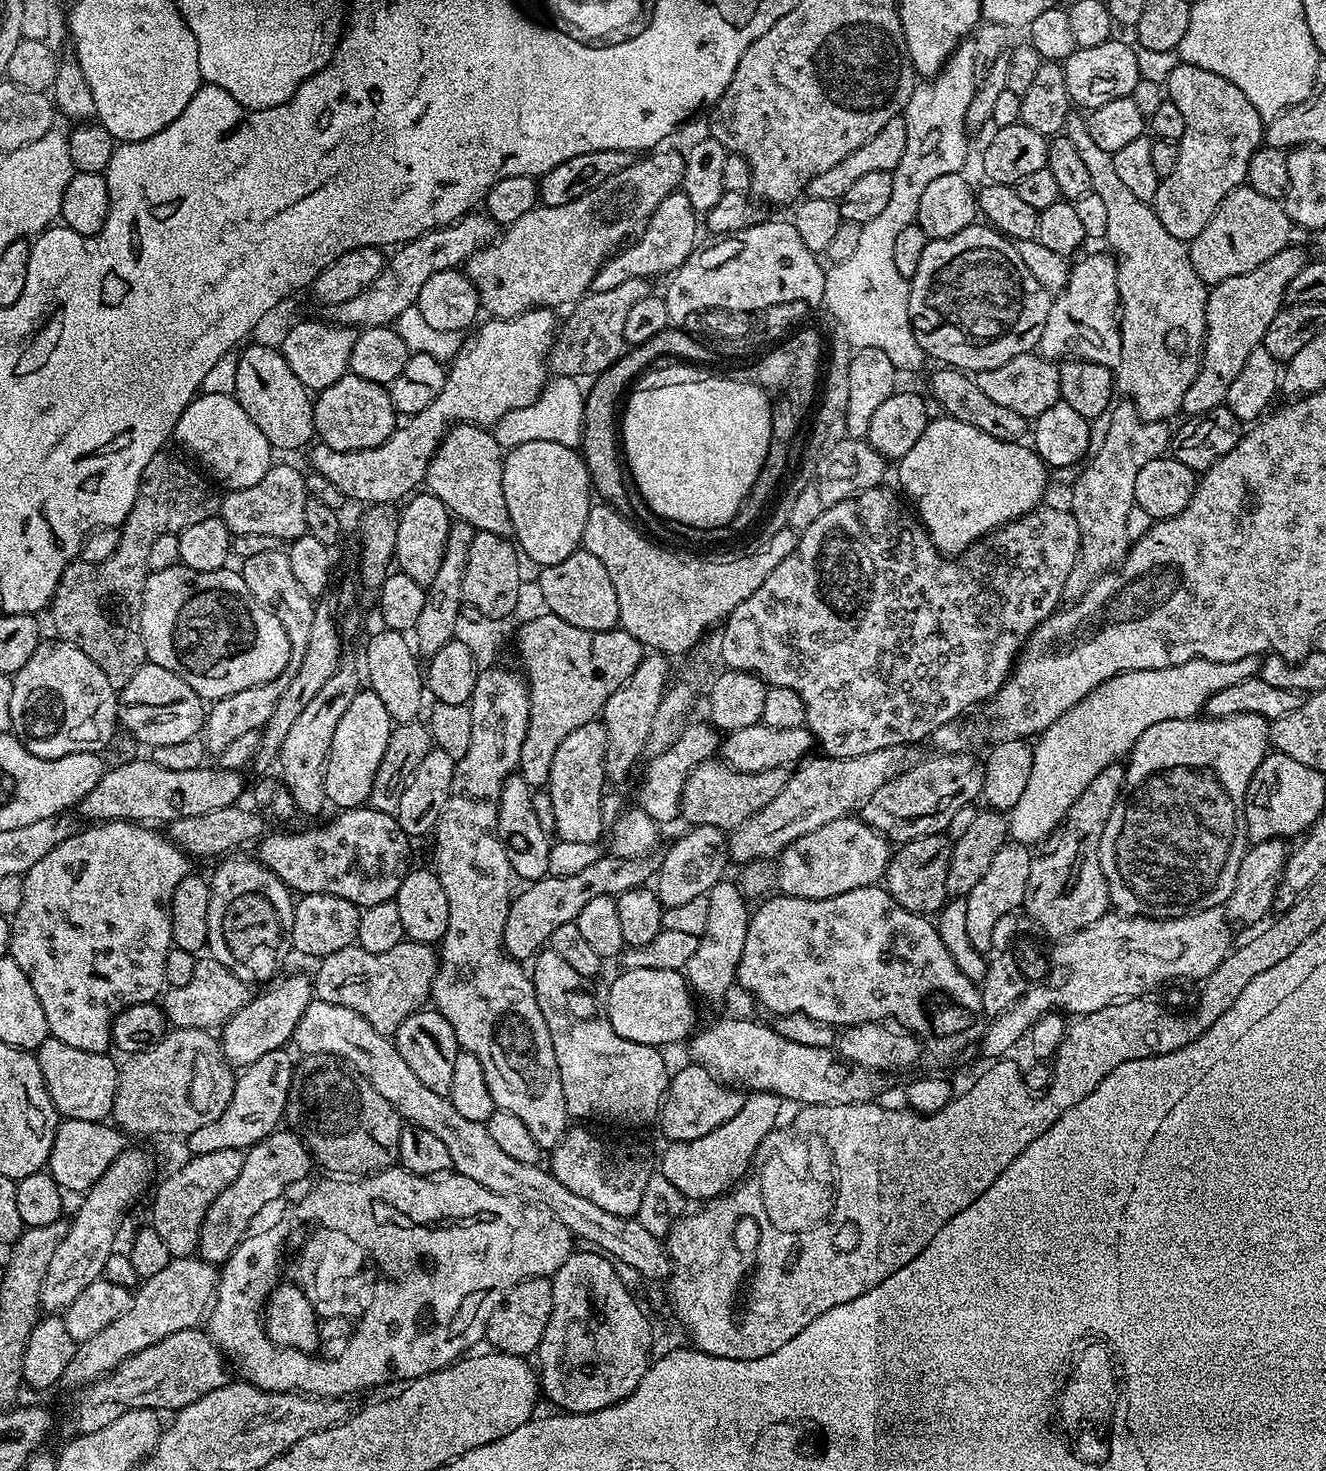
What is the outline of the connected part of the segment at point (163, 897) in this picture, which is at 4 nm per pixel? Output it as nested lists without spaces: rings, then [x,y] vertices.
[[[109,820],[84,826],[81,830],[73,831],[46,858],[34,862],[30,870],[25,872],[24,889],[22,890],[22,906],[18,906],[12,921],[12,950],[11,955],[18,966],[22,966],[22,974],[30,978],[30,986],[34,986],[34,994],[38,994],[38,1002],[42,1002],[42,1014],[46,1014],[46,1026],[51,1036],[58,1042],[66,1042],[66,1046],[75,1046],[78,1050],[87,1052],[109,1051],[112,1042],[112,1023],[116,1015],[130,1006],[153,1003],[165,991],[164,971],[166,970],[166,954],[174,947],[172,943],[172,899],[174,890],[178,890],[178,882],[190,874],[190,857],[179,846],[167,838],[155,836],[151,827],[130,820]]]

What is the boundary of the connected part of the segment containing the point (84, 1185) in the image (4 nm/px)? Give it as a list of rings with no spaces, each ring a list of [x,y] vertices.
[[[63,1119],[56,1128],[54,1145],[51,1147],[46,1168],[63,1191],[83,1194],[106,1172],[110,1162],[129,1146],[129,1137],[109,1123],[88,1119]]]

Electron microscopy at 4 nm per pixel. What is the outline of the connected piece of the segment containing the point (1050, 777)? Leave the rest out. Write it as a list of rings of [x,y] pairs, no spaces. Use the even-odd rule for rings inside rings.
[[[1261,657],[1238,658],[1238,662],[1214,662],[1210,660],[1191,660],[1182,662],[1182,666],[1170,666],[1162,670],[1138,670],[1137,672],[1121,672],[1119,676],[1102,682],[1082,702],[1078,702],[1058,722],[1054,722],[1046,731],[1040,733],[1033,747],[1033,766],[1030,778],[1027,779],[1026,790],[1018,804],[1010,811],[1008,831],[1011,839],[1018,844],[1039,845],[1055,828],[1064,822],[1064,815],[1074,806],[1074,802],[1098,778],[1106,766],[1117,763],[1131,753],[1136,739],[1150,726],[1167,720],[1190,720],[1199,717],[1205,711],[1208,699],[1218,690],[1226,690],[1226,686],[1234,686],[1234,682],[1242,682],[1257,675],[1260,671]]]

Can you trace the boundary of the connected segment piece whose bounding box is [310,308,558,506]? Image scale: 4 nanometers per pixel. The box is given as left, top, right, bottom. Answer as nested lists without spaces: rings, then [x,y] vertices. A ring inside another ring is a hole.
[[[533,308],[515,320],[485,319],[485,324],[481,323],[471,333],[473,336],[463,341],[460,352],[447,365],[448,377],[442,394],[426,410],[407,417],[386,442],[373,448],[343,452],[317,443],[312,452],[311,471],[330,478],[342,490],[345,501],[357,500],[363,506],[392,506],[397,503],[395,500],[411,497],[424,484],[426,470],[450,426],[461,422],[494,426],[510,410],[530,406],[538,398],[550,379],[548,349],[558,331],[556,316],[553,309]]]

